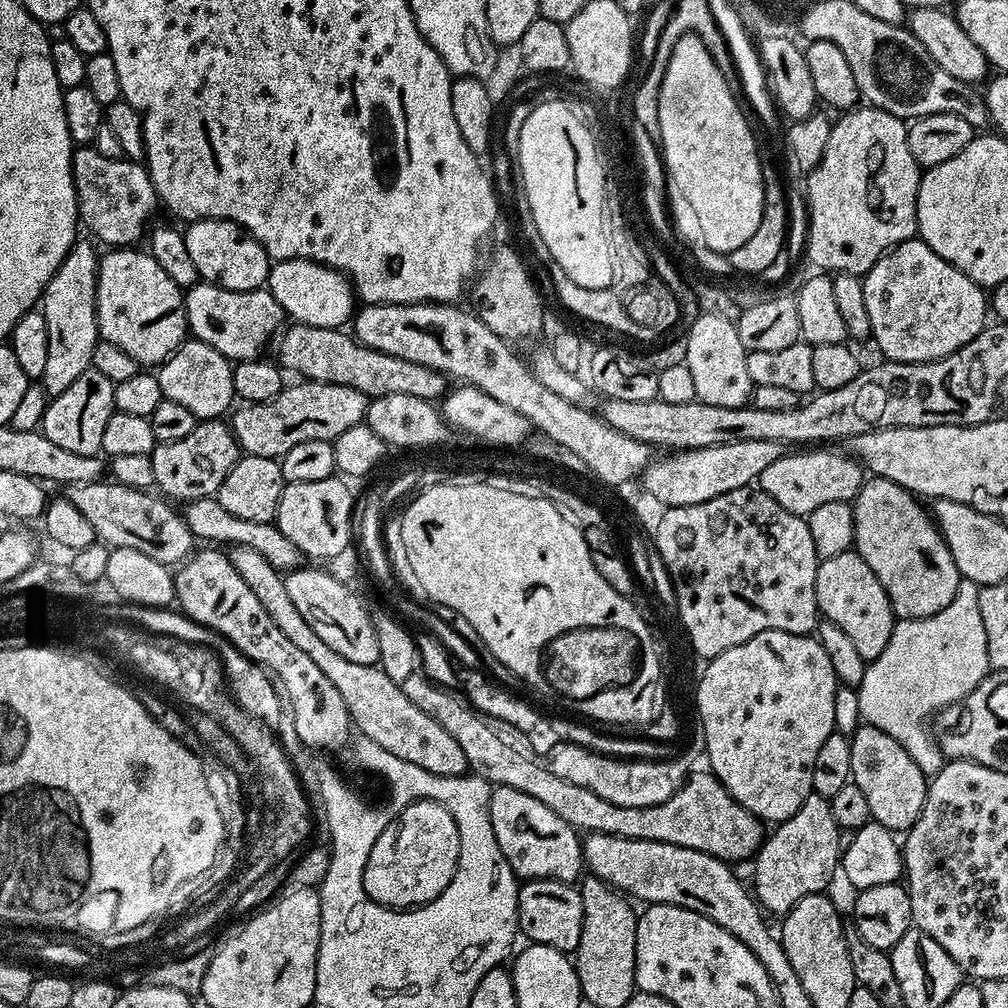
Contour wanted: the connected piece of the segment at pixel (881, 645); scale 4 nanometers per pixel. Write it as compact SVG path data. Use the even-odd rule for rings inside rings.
M855 550L834 554L834 558L826 558L817 563L816 606L823 619L834 622L834 626L838 626L838 630L842 630L842 634L850 637L850 642L854 642L854 647L857 648L858 654L862 654L865 662L876 660L878 654L882 654L882 650L886 650L886 642L890 642L890 634L898 619L892 610L892 603L882 582L874 574L874 570L870 570L870 566L866 566L866 562Z

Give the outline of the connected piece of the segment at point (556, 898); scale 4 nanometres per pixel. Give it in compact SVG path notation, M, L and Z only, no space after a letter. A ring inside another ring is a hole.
M526 880L516 893L516 922L525 941L542 946L554 946L565 954L575 953L582 937L583 906L579 887L557 880Z

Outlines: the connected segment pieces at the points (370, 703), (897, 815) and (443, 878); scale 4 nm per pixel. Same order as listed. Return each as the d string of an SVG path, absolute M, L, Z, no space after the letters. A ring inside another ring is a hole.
M340 658L344 668L336 668L336 662L329 662L328 668L321 668L330 678L346 704L346 710L351 716L360 736L370 738L382 746L382 750L390 750L390 754L402 758L406 762L414 762L414 766L422 766L422 770L430 770L430 774L443 776L462 776L469 771L466 754L462 754L462 746L430 718L390 678L384 669L375 664L359 664L350 662L350 658Z
M861 723L859 727L850 736L851 783L862 790L875 823L886 826L897 834L907 833L914 822L918 822L918 814L922 814L929 777L925 776L918 762L914 762L910 754L906 754L901 744L890 738L890 734L878 730L872 724Z
M416 800L387 824L371 847L363 889L376 904L406 910L428 904L453 880L461 840L450 812L433 800Z

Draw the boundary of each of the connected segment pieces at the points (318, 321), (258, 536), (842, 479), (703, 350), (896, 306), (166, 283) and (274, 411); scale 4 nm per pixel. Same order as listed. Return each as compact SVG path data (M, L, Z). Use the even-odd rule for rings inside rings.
M317 260L275 261L269 267L266 287L274 302L282 306L285 317L315 328L343 329L351 321L358 304L351 279L337 268L328 268Z
M207 496L201 500L191 501L187 505L188 512L183 513L184 521L188 524L189 530L197 541L202 540L212 546L226 546L224 544L237 544L241 550L256 550L260 555L260 560L267 567L276 569L281 574L287 574L296 571L297 568L303 568L306 564L306 557L282 530L276 528L275 523L266 522L246 522L246 518L237 518L230 514L226 506L222 506L213 497Z
M796 450L793 456L785 454L778 462L770 462L770 466L762 470L759 488L770 494L778 506L803 517L825 502L855 501L866 479L865 469L843 451L824 451L828 450Z
M701 314L694 326L686 330L688 345L684 363L694 377L696 399L710 406L745 407L752 399L754 387L750 370L746 370L748 352L738 338L738 330L733 321L718 318L718 314Z
M919 238L907 240L890 249L869 272L864 273L862 281L866 311L869 314L870 326L872 327L871 339L876 339L876 344L880 347L881 354L884 355L881 357L897 364L921 364L927 360L941 360L944 356L954 354L954 350L966 346L966 342L973 340L986 327L986 321L989 319L987 316L990 316L990 304L986 299L985 289L975 284L970 278L966 278L966 274L962 274L962 270L958 270L950 262L946 262L941 256L934 254L934 250L930 250L930 246L926 246L924 241Z
M116 246L100 256L100 268L96 271L96 321L100 327L100 340L126 350L126 354L130 354L130 358L134 358L141 366L159 366L189 335L184 292L174 282L174 278L170 278L170 274L158 266L151 254L136 250L132 246Z
M289 383L273 400L245 403L240 406L244 408L237 407L231 413L230 427L240 444L241 453L275 460L285 456L290 446L298 446L298 442L335 442L339 436L346 434L346 430L350 430L350 426L365 423L370 400L362 394L362 390L337 384L296 383L300 384Z

